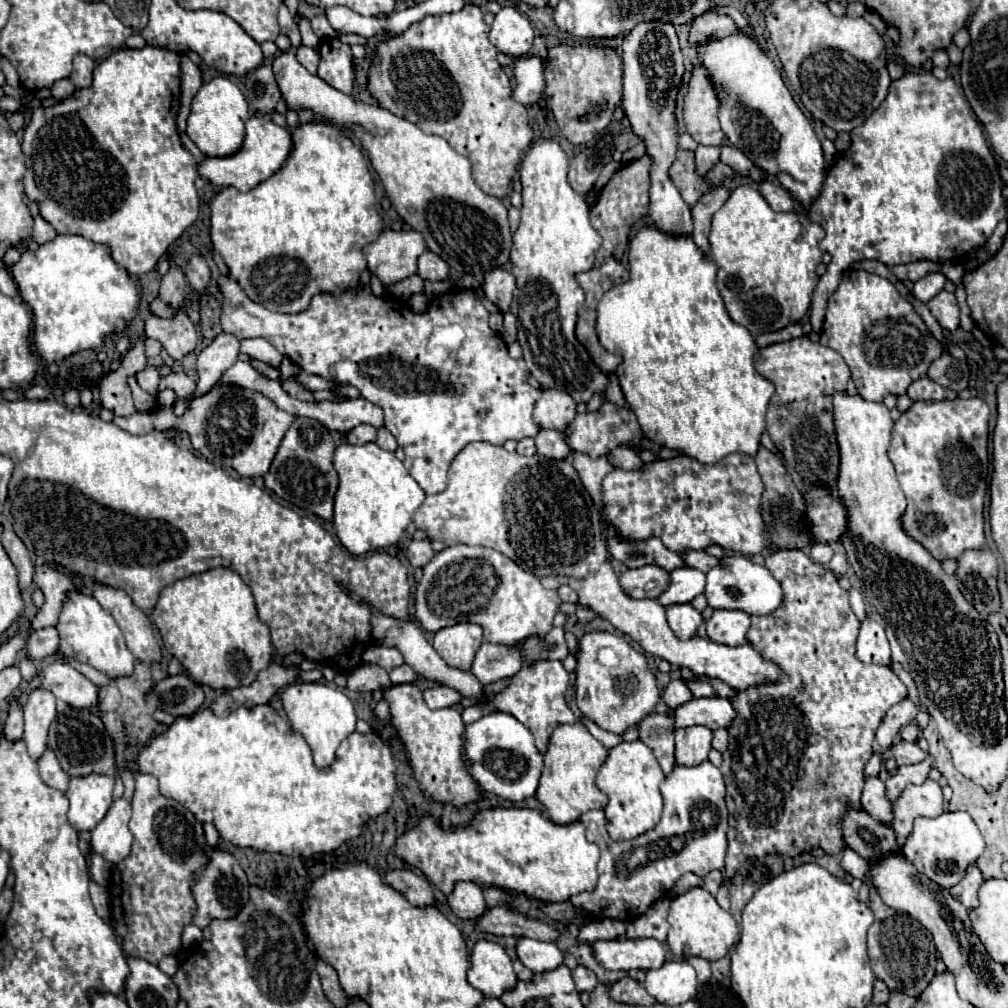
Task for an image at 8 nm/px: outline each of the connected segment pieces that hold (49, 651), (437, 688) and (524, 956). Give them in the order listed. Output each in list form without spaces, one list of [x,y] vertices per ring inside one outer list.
[[[44,627],[34,631],[26,639],[26,655],[30,659],[44,659],[58,651],[58,631],[56,627]]]
[[[434,685],[432,689],[424,691],[424,701],[430,709],[444,709],[444,707],[454,707],[460,705],[464,695],[452,687],[446,685]]]
[[[518,937],[516,955],[532,973],[556,969],[564,961],[556,943],[544,943],[528,937]]]

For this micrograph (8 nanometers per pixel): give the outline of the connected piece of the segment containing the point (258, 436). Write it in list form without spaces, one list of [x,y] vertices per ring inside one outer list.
[[[216,383],[208,393],[192,399],[190,409],[182,417],[176,417],[174,427],[184,429],[190,435],[192,447],[210,463],[218,467],[228,463],[242,477],[258,477],[268,473],[280,441],[294,419],[294,415],[280,411],[274,401],[258,391]]]

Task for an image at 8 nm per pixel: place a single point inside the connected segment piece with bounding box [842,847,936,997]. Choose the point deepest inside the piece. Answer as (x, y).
(906, 963)

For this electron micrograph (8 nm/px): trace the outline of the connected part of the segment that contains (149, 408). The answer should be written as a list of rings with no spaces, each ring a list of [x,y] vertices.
[[[130,377],[130,379],[128,379],[128,385],[130,385],[132,395],[134,395],[136,411],[138,411],[138,413],[152,413],[152,411],[156,409],[156,405],[158,405],[156,397],[154,397],[154,395],[150,395],[150,393],[146,393],[146,391],[142,391],[142,389],[138,387],[138,383],[136,383],[136,379],[134,379],[134,377]]]

